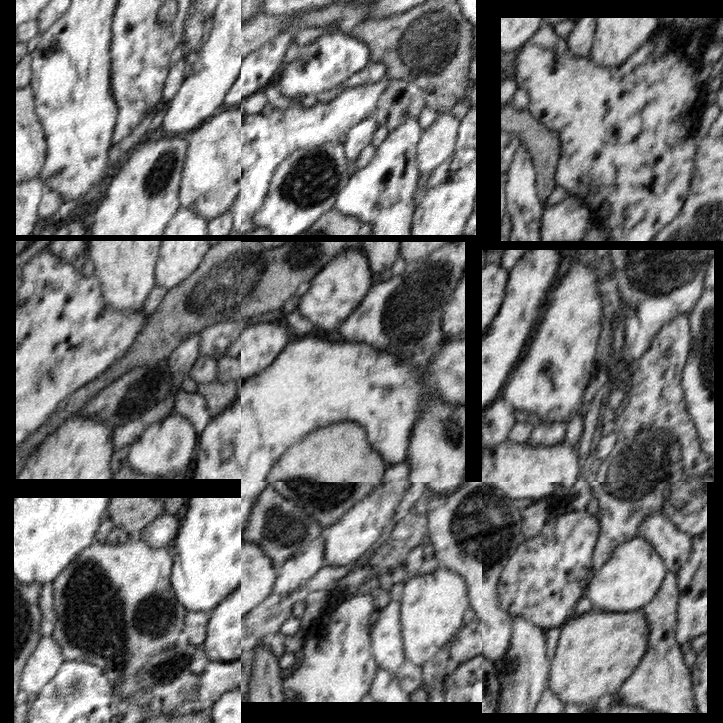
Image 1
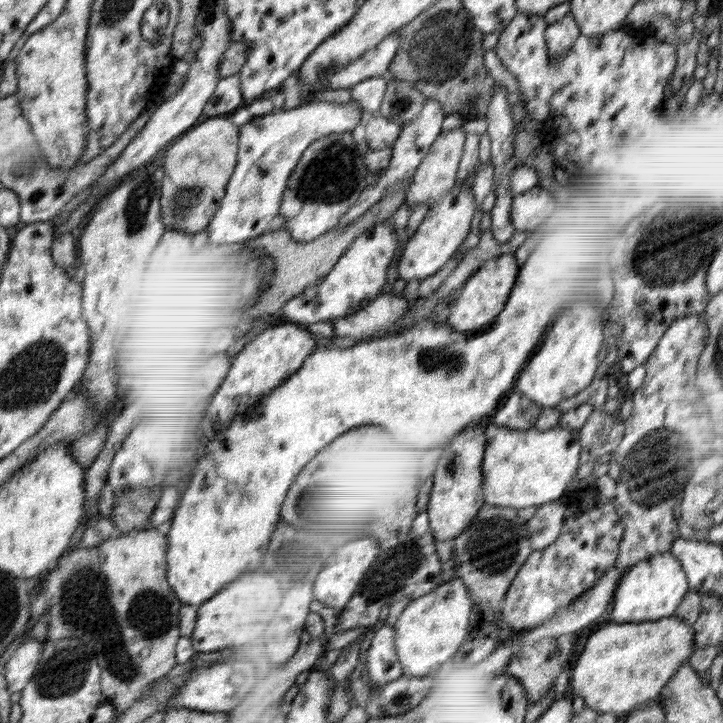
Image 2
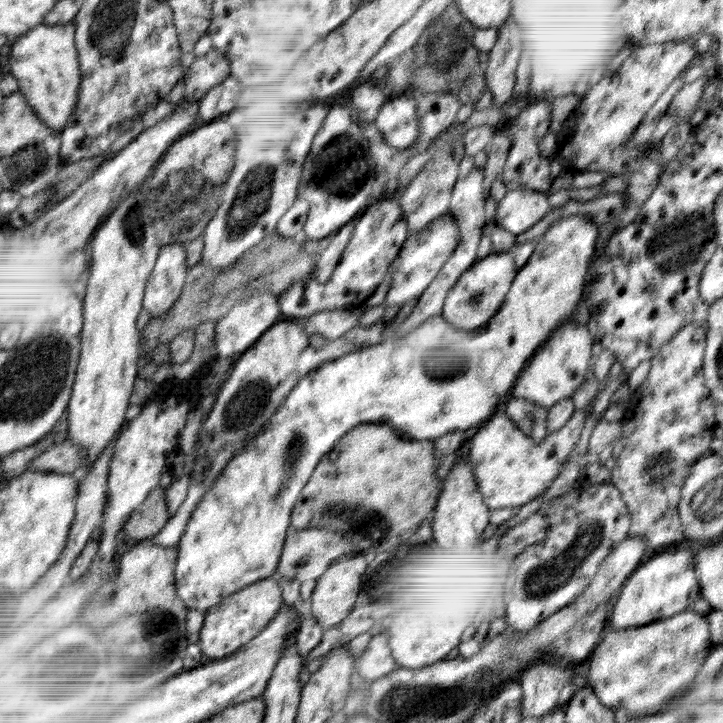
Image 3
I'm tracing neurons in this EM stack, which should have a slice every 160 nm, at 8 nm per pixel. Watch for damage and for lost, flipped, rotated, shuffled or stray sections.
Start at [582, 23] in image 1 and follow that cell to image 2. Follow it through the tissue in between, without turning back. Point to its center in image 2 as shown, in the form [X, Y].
[561, 37]

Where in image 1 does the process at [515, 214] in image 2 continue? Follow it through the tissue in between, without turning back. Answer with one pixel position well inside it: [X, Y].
[567, 223]

